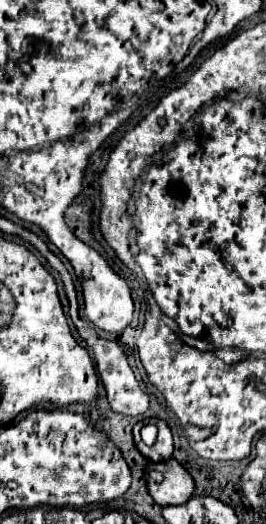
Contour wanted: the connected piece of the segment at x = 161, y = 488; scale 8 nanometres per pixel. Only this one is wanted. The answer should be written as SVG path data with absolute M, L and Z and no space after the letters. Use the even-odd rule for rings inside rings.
M175 458L149 462L145 468L145 480L149 494L159 506L183 504L193 496L195 490L193 478Z

